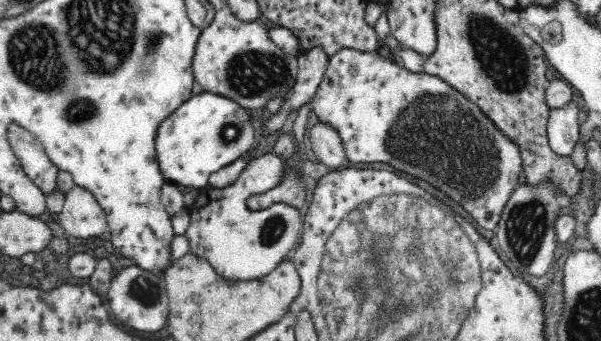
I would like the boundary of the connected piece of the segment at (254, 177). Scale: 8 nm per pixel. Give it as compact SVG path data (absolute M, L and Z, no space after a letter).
M269 153L253 159L235 182L217 186L209 185L197 191L194 196L195 204L193 202L193 206L192 204L188 206L192 221L185 235L190 242L190 252L206 258L225 278L235 280L259 279L273 272L285 261L285 256L300 240L303 223L299 211L285 203L277 203L258 211L251 211L246 205L246 200L251 198L251 195L263 194L279 182L281 168L283 168L282 160Z

